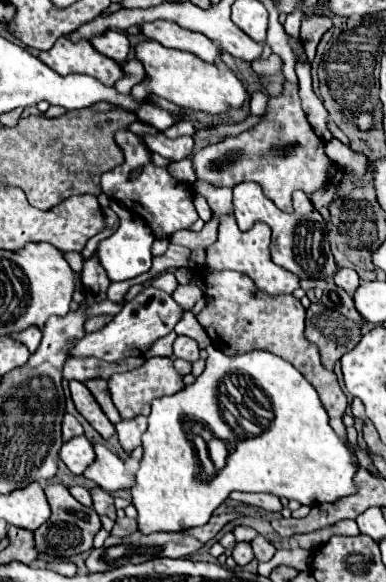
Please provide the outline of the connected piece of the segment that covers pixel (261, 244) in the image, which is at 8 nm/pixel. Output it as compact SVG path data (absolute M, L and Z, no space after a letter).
M224 215L220 219L218 227L218 239L214 245L208 247L206 255L206 271L216 269L236 269L244 275L248 275L260 291L266 291L268 295L280 295L280 293L294 293L300 287L300 277L294 277L294 273L278 267L272 263L270 253L270 227L266 223L256 223L250 231L240 231L236 225L236 219L232 215Z

